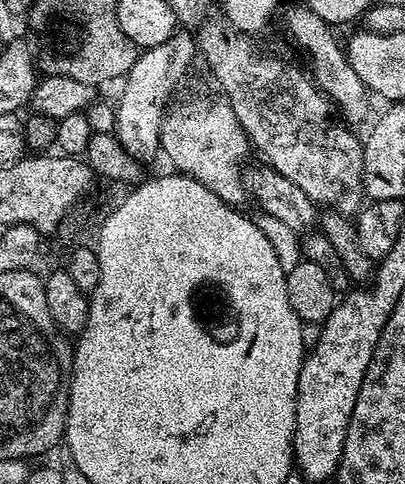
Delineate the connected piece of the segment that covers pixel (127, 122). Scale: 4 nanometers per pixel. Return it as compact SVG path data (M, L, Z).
M188 27L177 31L157 47L143 50L125 78L120 103L116 105L115 136L130 156L141 163L149 163L160 150L160 127L167 108L167 101L176 85L187 73L198 55L198 39Z

